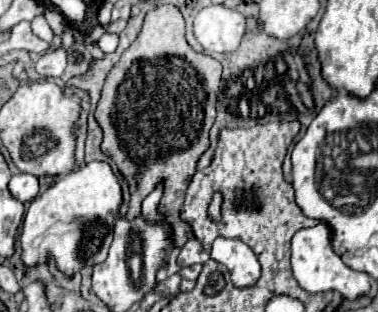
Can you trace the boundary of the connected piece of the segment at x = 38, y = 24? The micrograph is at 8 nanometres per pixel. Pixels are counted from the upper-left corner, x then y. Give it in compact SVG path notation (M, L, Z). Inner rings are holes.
M37 16L37 18L31 22L31 26L33 26L33 32L35 32L39 38L43 38L45 42L51 42L51 40L53 40L53 30L51 30L51 26L47 24L47 20L45 20L43 16Z

